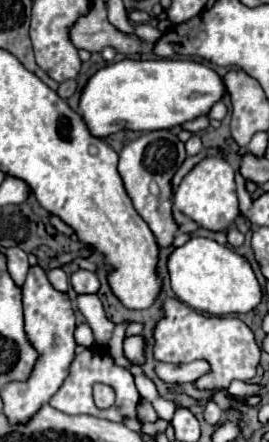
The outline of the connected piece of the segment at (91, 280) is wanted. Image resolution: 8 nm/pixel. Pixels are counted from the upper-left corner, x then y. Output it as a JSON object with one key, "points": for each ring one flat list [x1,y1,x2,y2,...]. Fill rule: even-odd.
{"points":[[78,269,76,273,72,273,70,281,76,293,96,293,100,289,100,281,96,273,86,271,86,269]]}

